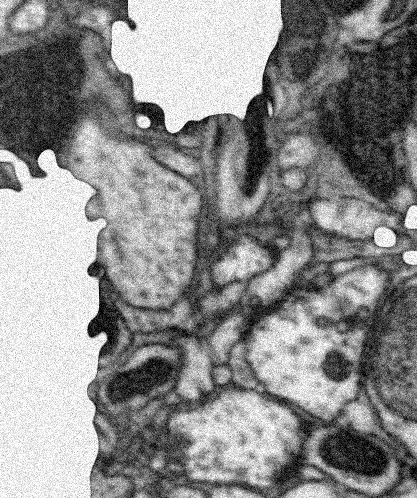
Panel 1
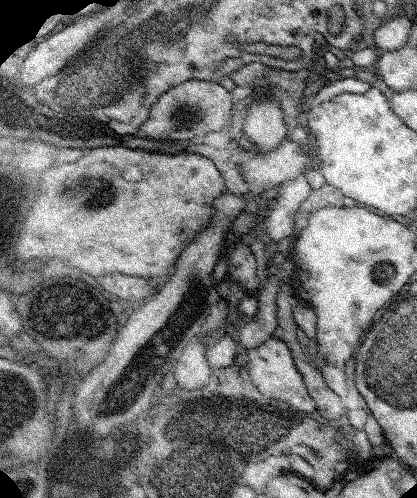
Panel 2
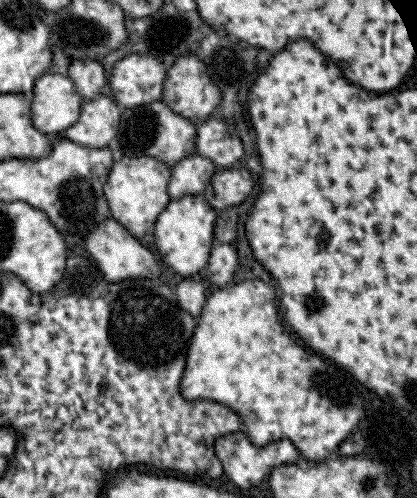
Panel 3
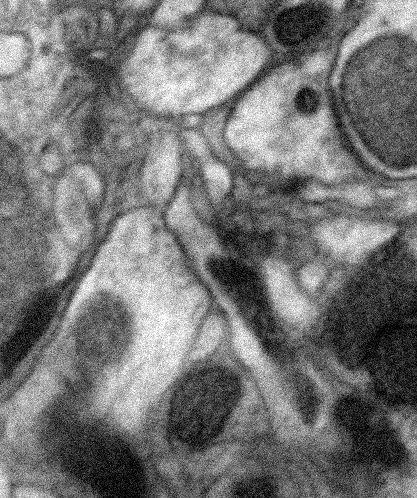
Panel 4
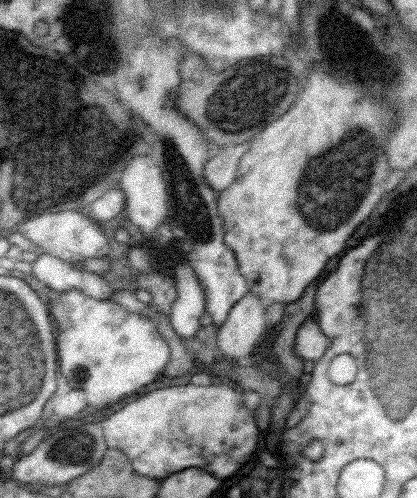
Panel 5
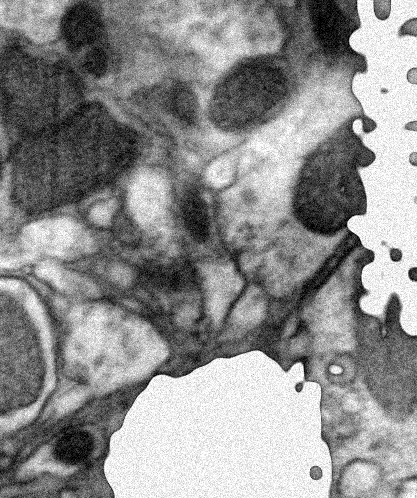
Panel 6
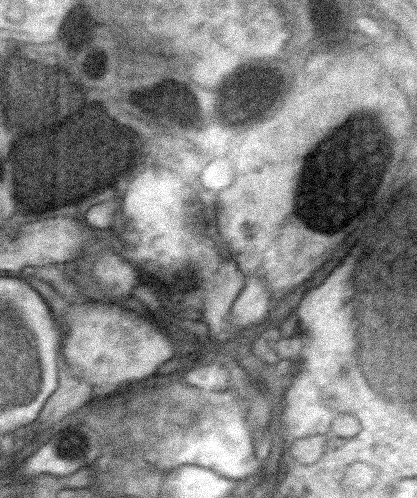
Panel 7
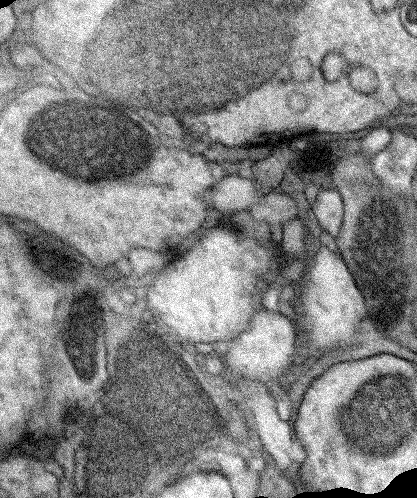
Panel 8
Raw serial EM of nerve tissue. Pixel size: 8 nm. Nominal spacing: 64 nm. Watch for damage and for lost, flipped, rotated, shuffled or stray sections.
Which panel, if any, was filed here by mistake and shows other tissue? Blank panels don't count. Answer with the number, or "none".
3

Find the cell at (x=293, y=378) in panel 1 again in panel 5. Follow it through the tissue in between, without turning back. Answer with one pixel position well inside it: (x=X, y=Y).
(x=110, y=354)

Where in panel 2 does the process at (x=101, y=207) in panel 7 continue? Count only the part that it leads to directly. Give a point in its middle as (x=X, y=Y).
(x=222, y=354)

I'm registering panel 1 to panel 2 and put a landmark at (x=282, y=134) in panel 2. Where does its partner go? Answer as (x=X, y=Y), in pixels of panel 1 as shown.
(x=165, y=379)

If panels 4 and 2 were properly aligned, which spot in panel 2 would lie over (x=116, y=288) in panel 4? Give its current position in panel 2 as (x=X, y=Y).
(x=132, y=184)

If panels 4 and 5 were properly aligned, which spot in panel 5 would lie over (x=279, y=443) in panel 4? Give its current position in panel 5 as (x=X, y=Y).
(x=182, y=44)

